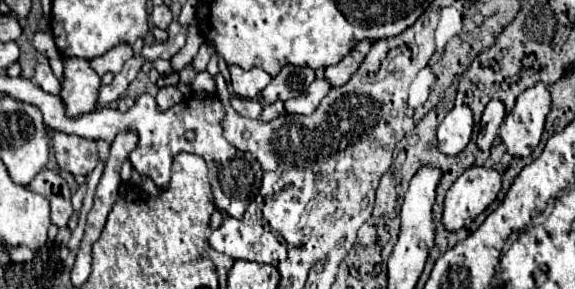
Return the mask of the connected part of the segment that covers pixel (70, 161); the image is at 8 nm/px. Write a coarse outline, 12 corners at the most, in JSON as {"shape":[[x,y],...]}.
{"shape":[[54,133],[58,167],[90,175],[100,161],[96,143]]}

